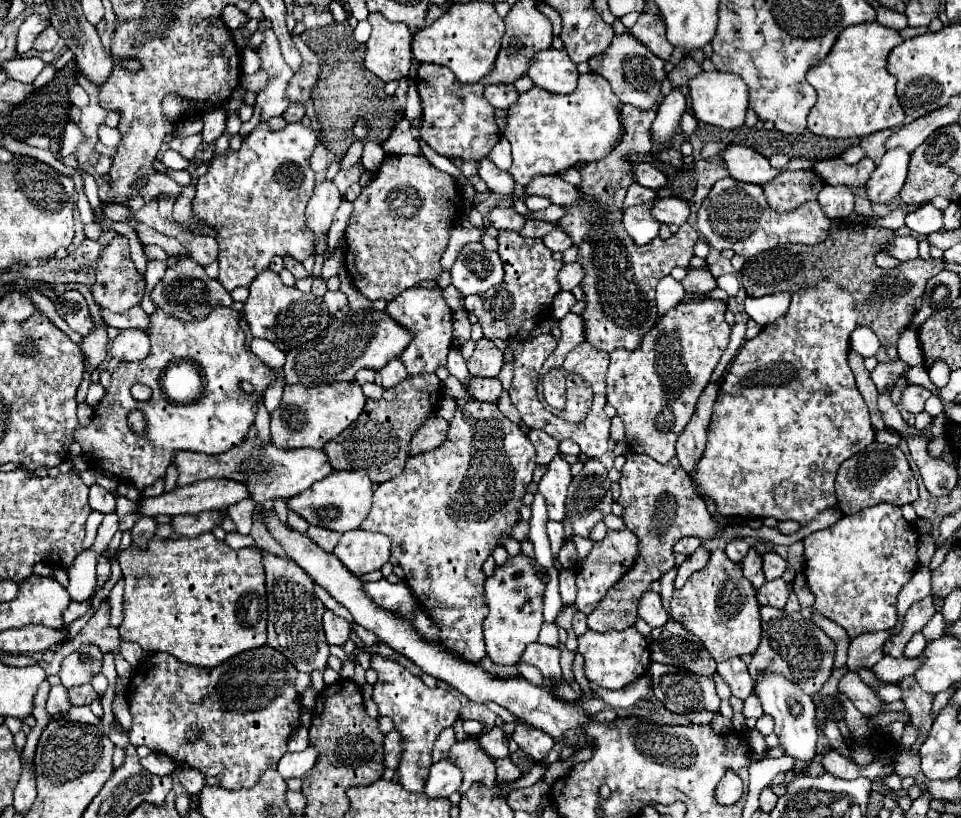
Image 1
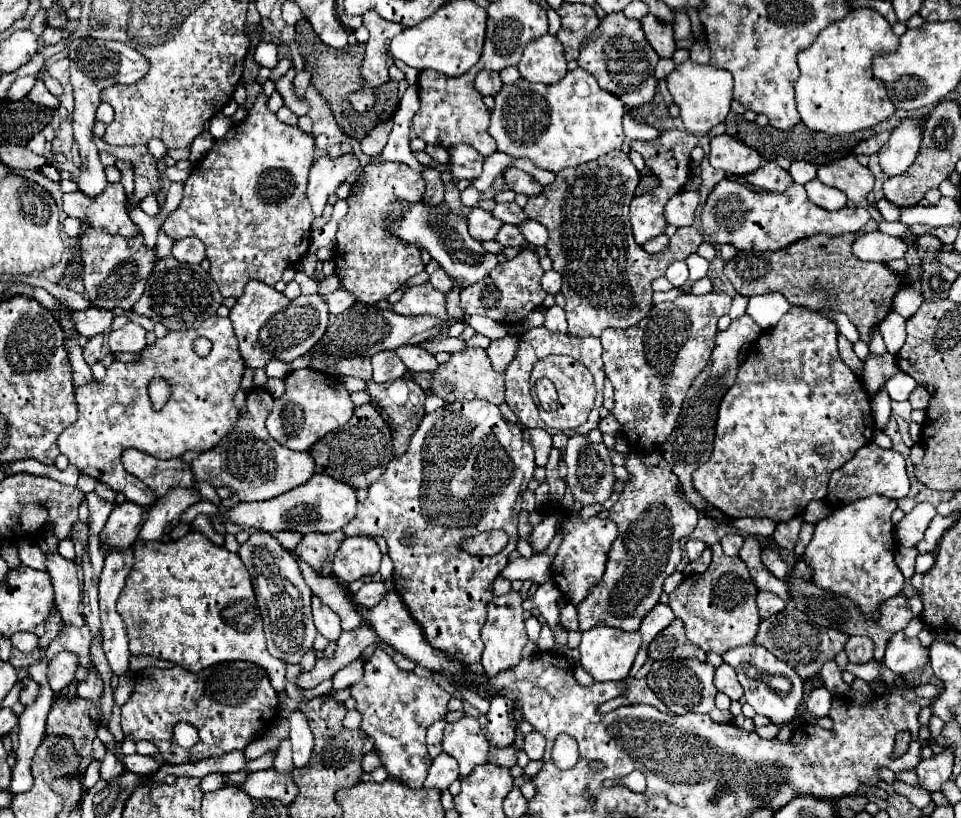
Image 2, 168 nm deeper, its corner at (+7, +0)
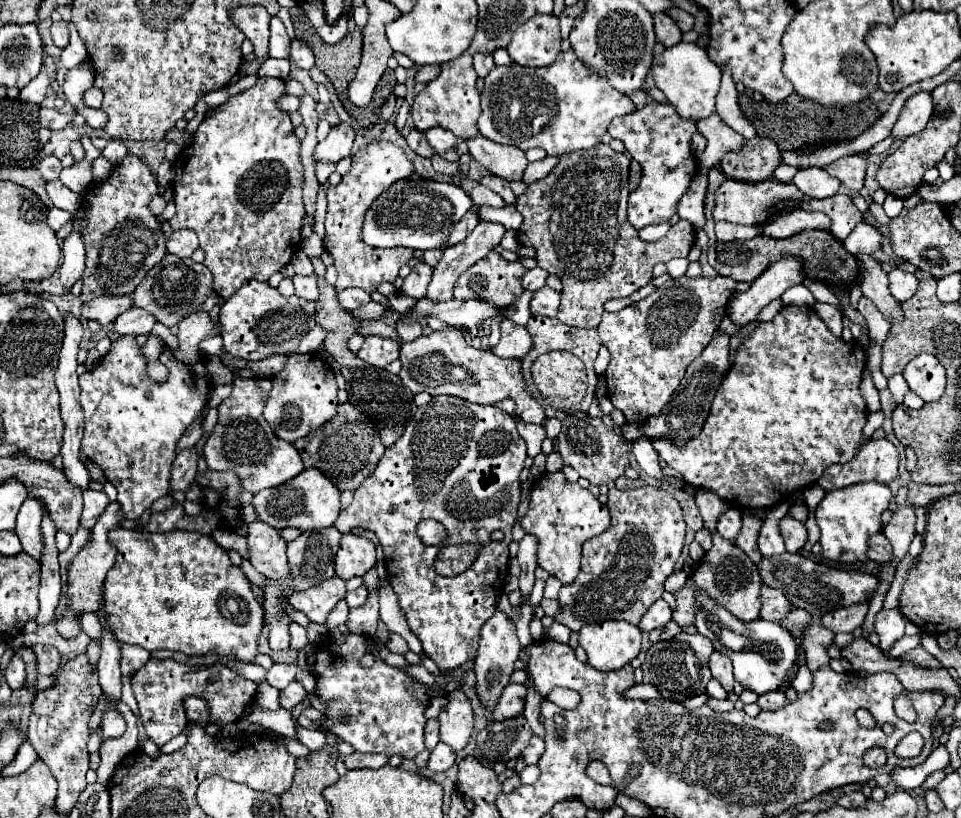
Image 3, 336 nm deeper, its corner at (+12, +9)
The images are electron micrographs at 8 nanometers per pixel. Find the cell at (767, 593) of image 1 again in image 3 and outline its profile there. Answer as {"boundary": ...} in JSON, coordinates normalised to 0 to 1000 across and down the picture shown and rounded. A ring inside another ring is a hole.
{"boundary":[[[796,714],[792,716],[792,736],[792,756],[802,760],[811,760],[811,756],[815,756],[815,751],[823,743],[821,733],[813,726],[813,721],[806,721]]]}

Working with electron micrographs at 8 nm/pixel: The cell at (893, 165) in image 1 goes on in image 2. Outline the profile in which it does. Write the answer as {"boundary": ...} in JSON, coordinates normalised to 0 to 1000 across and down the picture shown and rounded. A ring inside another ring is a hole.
{"boundary":[[[945,143],[932,150],[924,175],[916,182],[916,202],[924,216],[937,214],[947,204],[959,175],[959,143]]]}

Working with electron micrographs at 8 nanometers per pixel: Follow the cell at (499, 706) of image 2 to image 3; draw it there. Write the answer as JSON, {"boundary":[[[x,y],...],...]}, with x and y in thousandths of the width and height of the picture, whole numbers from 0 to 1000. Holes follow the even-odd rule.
{"boundary":[[[530,836],[515,861],[513,880],[523,883],[528,878],[540,875],[544,870],[544,861],[546,861],[546,839],[544,836]]]}

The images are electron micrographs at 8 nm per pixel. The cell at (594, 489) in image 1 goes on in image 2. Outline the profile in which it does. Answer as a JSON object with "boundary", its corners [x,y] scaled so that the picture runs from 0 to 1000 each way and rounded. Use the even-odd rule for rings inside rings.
{"boundary":[[[595,532],[591,537],[591,544],[587,549],[587,564],[591,568],[591,583],[589,590],[595,598],[595,605],[599,612],[614,617],[614,615],[629,615],[637,600],[639,600],[639,568],[637,568],[637,556],[633,551],[633,546],[624,539],[624,542],[616,542],[610,532]]]}

